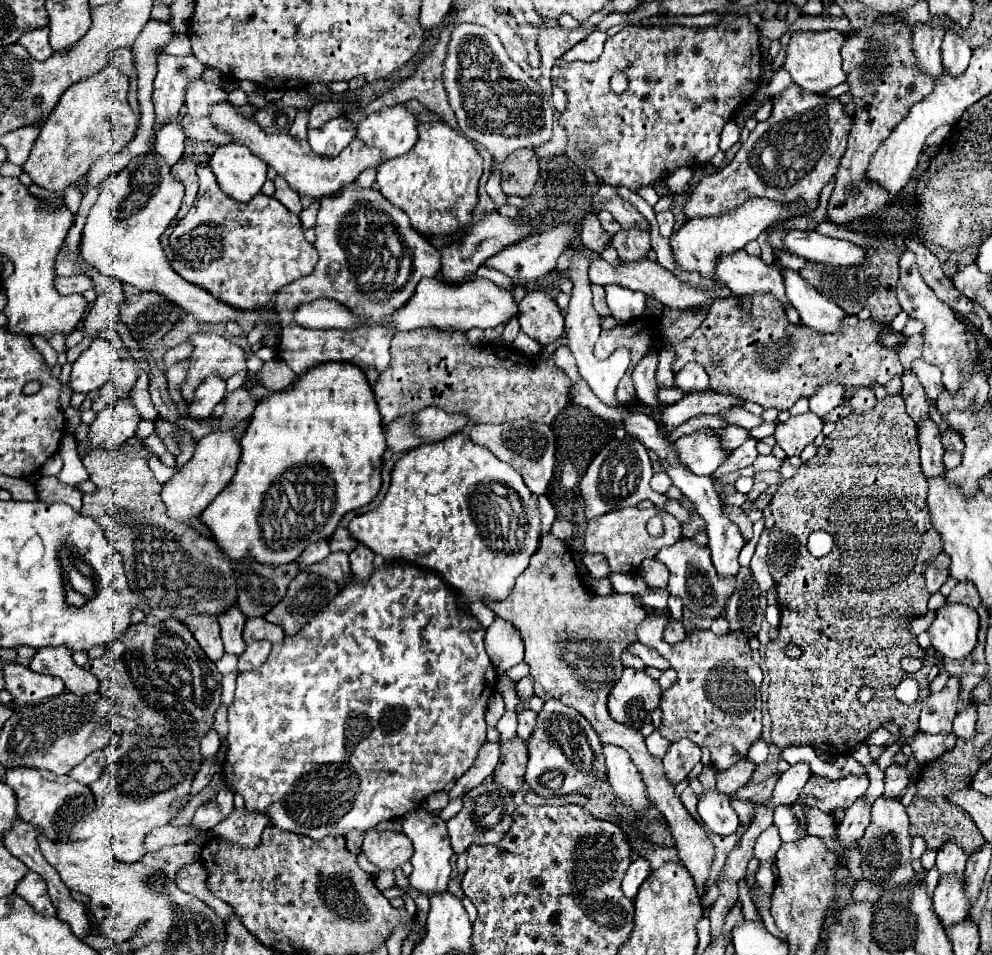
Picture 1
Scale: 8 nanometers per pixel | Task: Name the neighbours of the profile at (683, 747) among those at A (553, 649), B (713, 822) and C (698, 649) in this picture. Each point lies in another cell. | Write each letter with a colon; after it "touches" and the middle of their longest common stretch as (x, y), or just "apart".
A: touches (664, 773)
B: apart
C: touches (688, 740)

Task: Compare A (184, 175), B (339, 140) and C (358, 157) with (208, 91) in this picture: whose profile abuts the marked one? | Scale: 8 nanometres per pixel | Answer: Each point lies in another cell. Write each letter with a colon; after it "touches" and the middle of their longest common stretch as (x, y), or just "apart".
A: apart
B: apart
C: touches (214, 104)

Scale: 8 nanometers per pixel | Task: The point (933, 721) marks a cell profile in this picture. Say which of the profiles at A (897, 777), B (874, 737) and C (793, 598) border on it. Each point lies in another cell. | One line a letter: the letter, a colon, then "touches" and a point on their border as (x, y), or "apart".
A: apart
B: apart
C: touches (920, 711)

